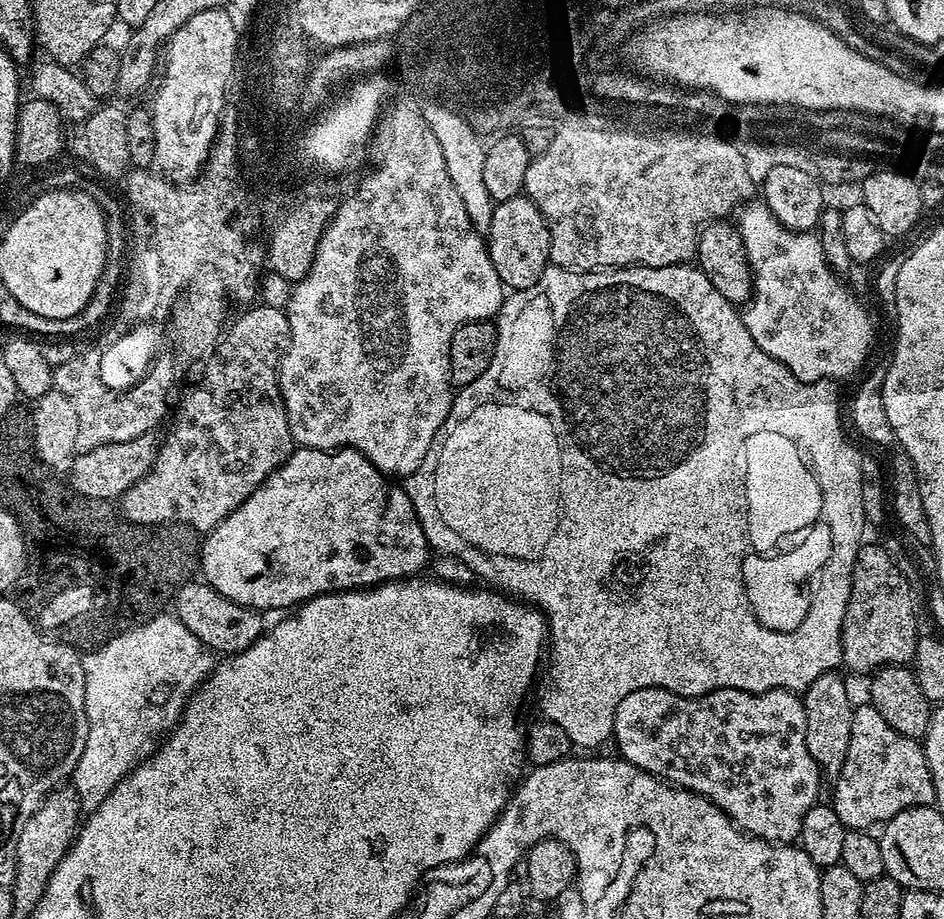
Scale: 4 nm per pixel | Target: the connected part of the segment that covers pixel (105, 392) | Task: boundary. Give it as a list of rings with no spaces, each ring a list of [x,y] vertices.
[[[80,352],[72,355],[68,362],[54,368],[52,382],[54,388],[64,394],[74,406],[78,414],[80,429],[78,430],[76,452],[89,452],[103,444],[124,442],[124,404],[112,404],[112,393],[102,384],[99,374],[100,352]]]

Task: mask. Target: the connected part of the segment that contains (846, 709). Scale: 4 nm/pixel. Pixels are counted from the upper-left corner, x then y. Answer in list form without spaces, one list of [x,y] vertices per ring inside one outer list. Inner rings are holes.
[[[833,670],[814,678],[810,686],[802,694],[806,710],[806,750],[810,750],[810,758],[818,765],[829,781],[835,782],[840,777],[842,766],[846,762],[846,750],[850,750],[850,726],[854,703],[848,693],[848,684],[840,677],[839,671]]]

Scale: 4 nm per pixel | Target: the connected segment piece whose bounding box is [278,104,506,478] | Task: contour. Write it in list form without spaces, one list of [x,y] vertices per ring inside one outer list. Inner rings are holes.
[[[400,104],[390,110],[388,108],[376,122],[371,135],[370,152],[371,155],[373,152],[377,156],[372,172],[366,173],[361,178],[360,185],[344,201],[341,199],[337,203],[336,212],[328,221],[318,242],[318,250],[314,254],[310,270],[301,280],[291,285],[286,305],[288,342],[280,357],[278,379],[290,434],[299,447],[325,450],[353,448],[362,453],[385,476],[407,478],[414,474],[414,470],[418,470],[418,466],[422,466],[422,458],[426,458],[426,450],[430,450],[434,434],[438,434],[438,430],[446,422],[448,411],[452,408],[454,385],[448,378],[448,367],[450,338],[454,338],[454,330],[458,330],[458,326],[466,322],[492,320],[504,305],[506,289],[498,278],[498,270],[494,270],[494,262],[490,262],[485,237],[471,224],[466,207],[458,196],[450,175],[447,174],[442,148],[427,125],[423,111],[419,107],[411,108],[408,104]]]

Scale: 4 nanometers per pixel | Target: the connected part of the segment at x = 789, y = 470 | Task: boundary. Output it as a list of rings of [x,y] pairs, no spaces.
[[[752,436],[748,440],[748,494],[752,504],[748,518],[756,520],[756,544],[760,548],[772,544],[776,536],[807,524],[816,516],[816,504],[820,504],[811,475],[797,461],[790,440],[780,436]]]

